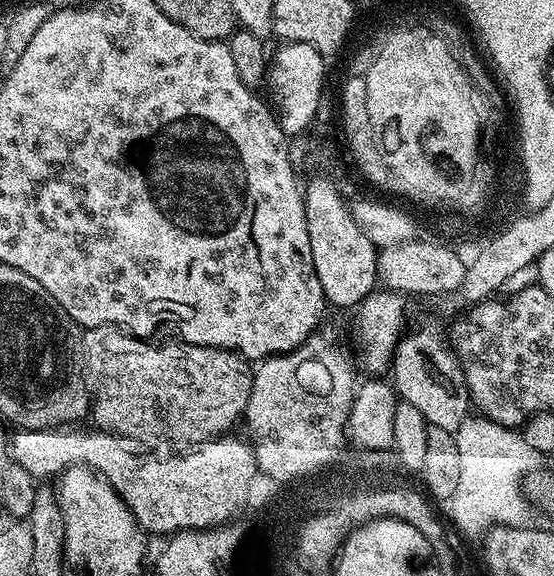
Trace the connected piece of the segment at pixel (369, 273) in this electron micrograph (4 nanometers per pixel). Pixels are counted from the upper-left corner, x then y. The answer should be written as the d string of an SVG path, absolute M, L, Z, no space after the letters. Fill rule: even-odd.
M315 178L311 183L306 183L303 195L305 204L305 216L309 228L309 248L313 252L313 268L317 268L317 280L321 280L323 297L328 303L335 306L358 307L359 303L366 300L377 286L377 275L379 272L379 259L377 248L365 236L365 232L357 224L357 220L351 215L348 199L339 195L339 190L327 178Z

